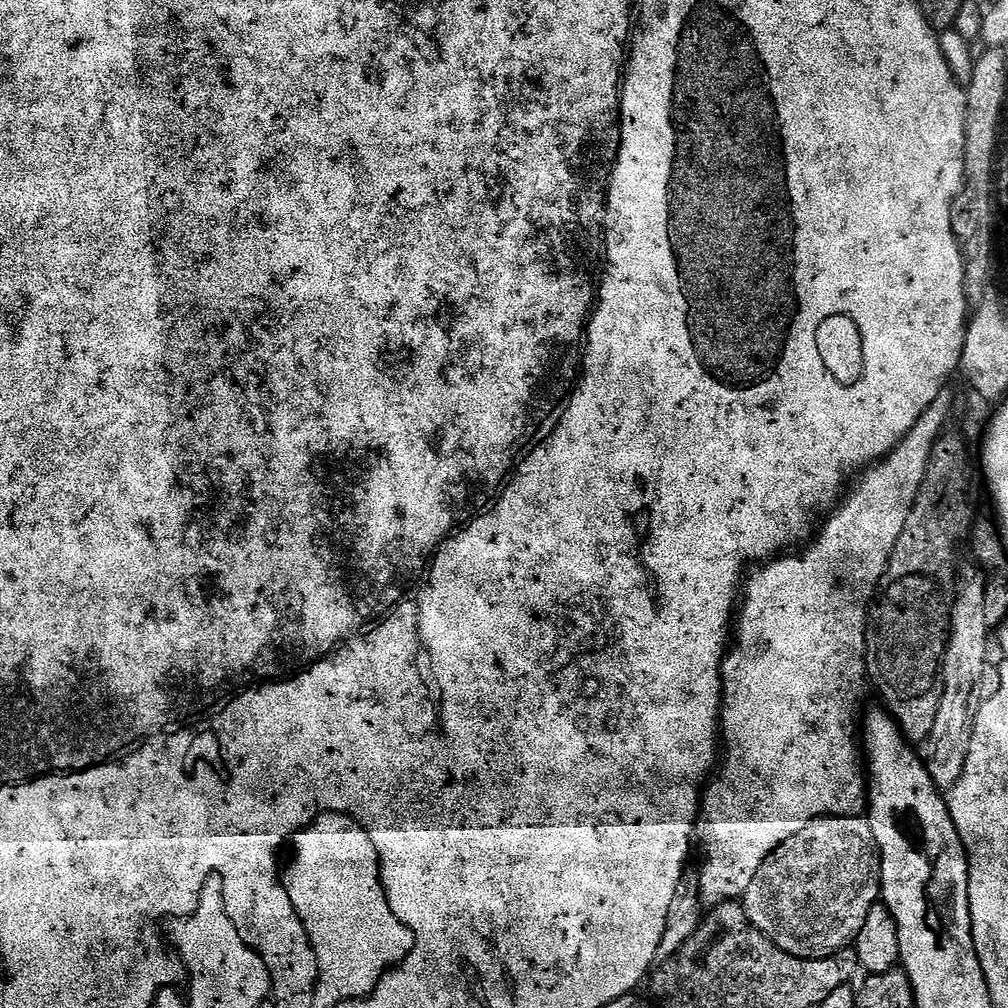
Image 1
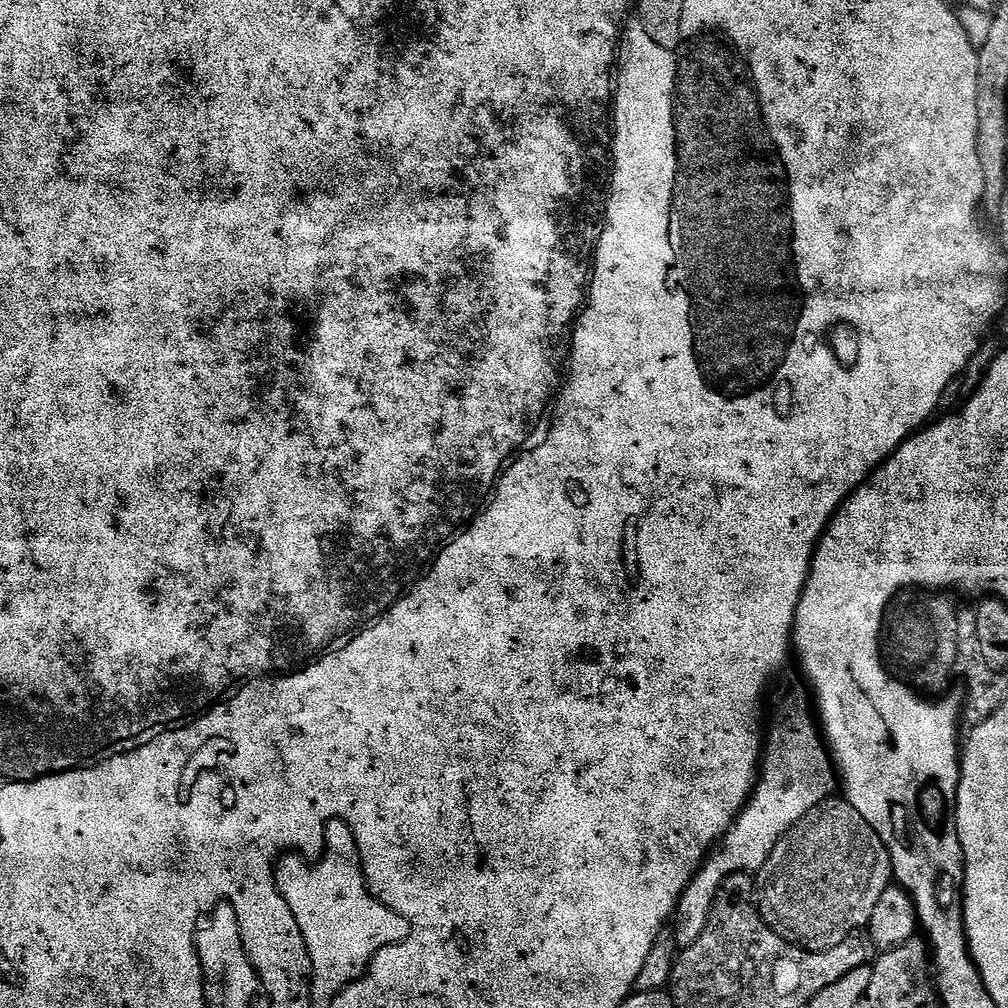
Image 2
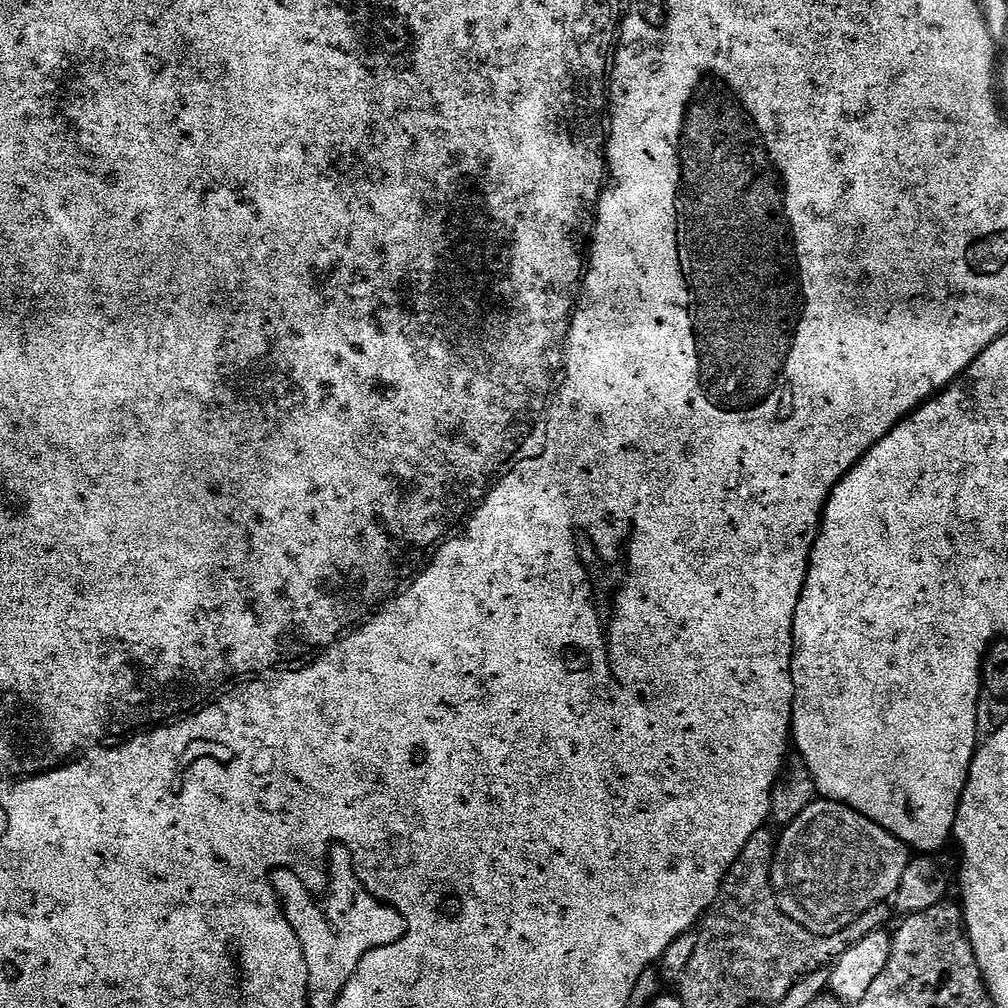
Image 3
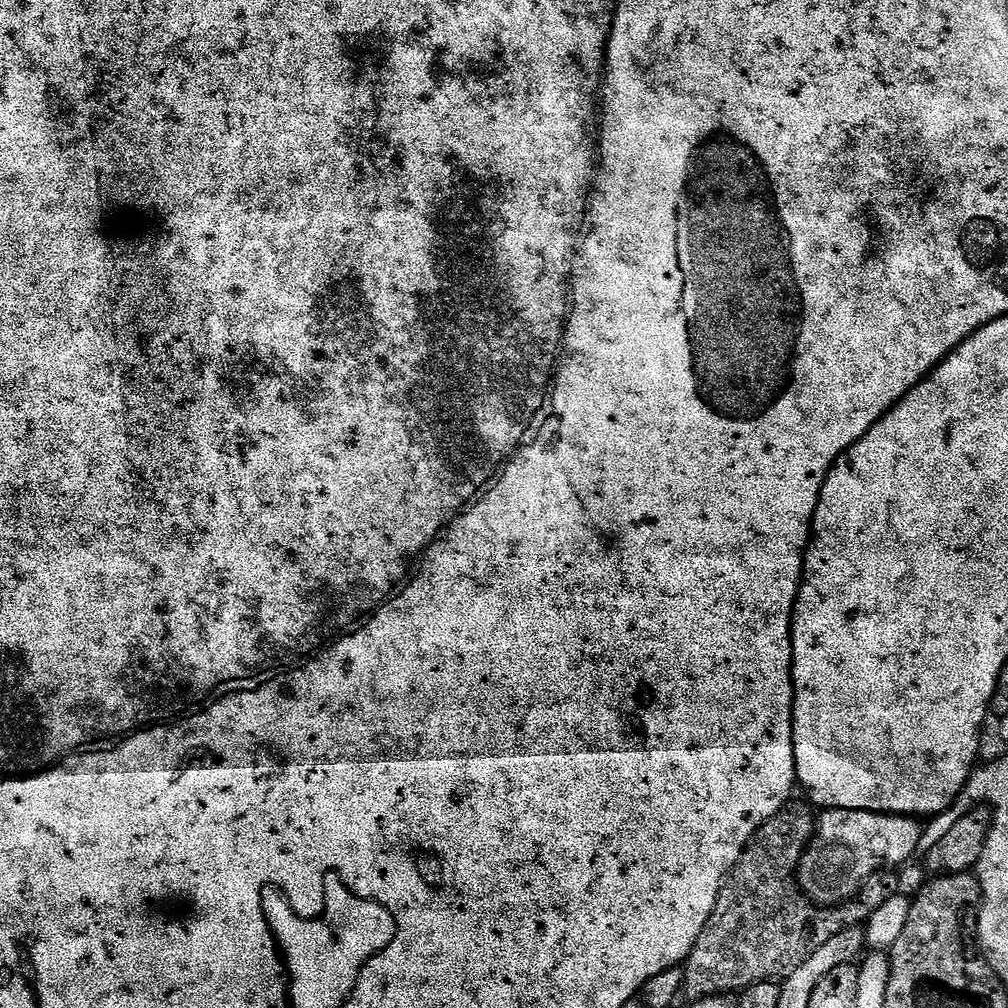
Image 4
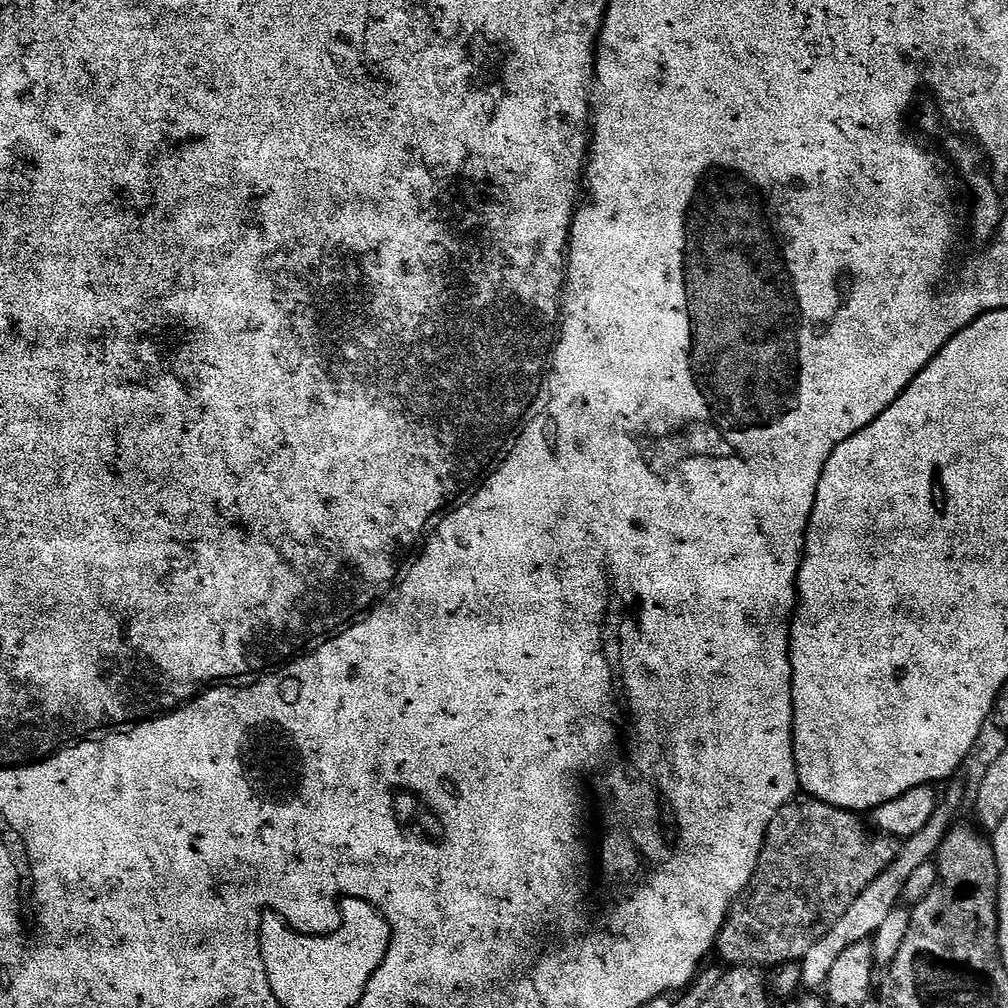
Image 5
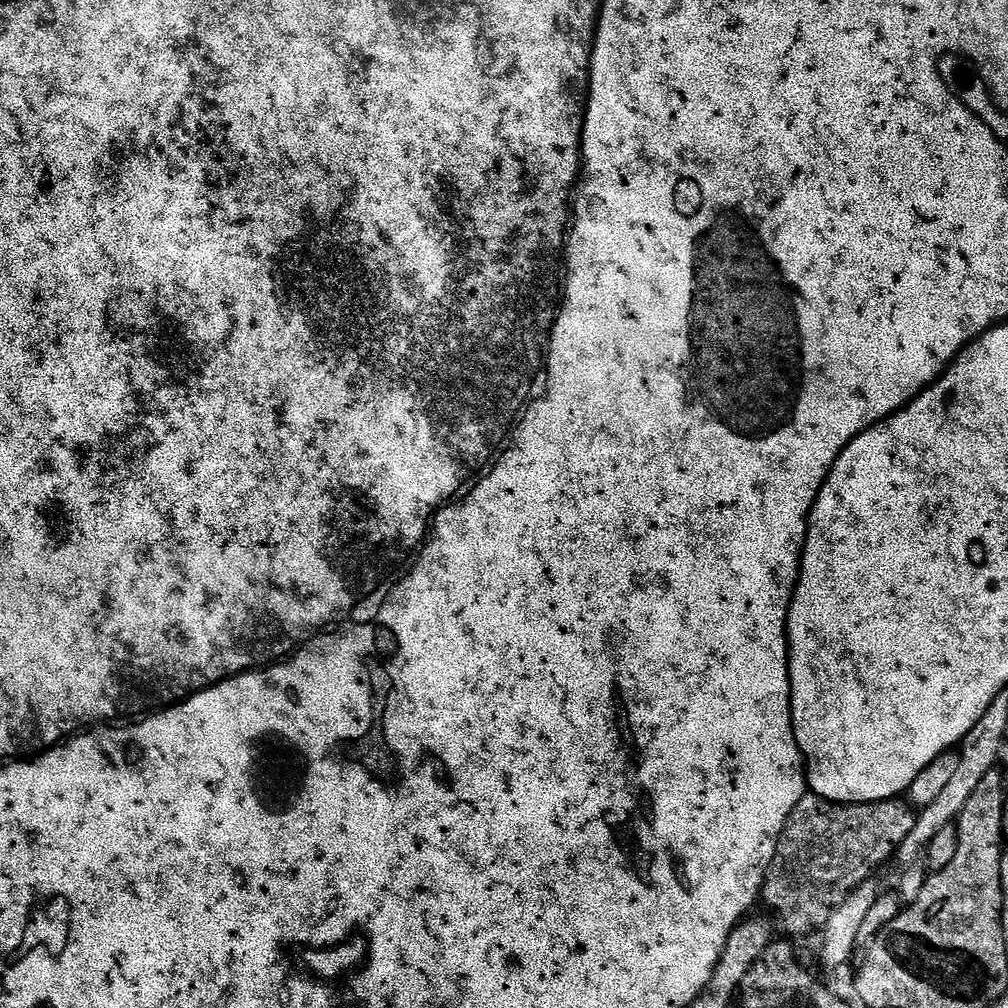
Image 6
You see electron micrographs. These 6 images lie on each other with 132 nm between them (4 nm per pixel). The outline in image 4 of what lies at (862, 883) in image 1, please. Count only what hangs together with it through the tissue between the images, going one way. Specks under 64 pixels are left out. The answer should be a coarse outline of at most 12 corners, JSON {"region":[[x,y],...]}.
{"region":[[823,809],[798,869],[822,908],[920,848],[915,816]]}

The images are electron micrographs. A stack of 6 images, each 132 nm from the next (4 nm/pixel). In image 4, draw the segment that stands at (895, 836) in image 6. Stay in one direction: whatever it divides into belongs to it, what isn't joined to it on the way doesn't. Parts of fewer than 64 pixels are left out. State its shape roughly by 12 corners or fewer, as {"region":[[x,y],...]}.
{"region":[[816,821],[753,834],[682,965],[689,1001],[783,981],[901,891],[822,908],[798,869]]}

